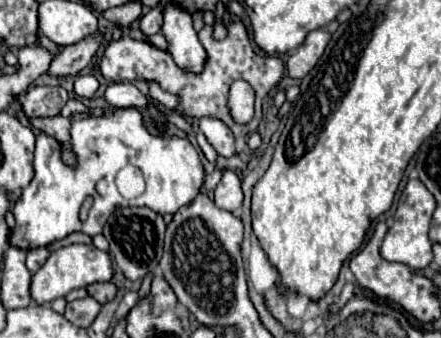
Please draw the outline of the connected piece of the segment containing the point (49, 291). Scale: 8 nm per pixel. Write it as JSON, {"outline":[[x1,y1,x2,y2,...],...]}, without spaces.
{"outline":[[71,244,65,248,59,248,57,252,51,252,51,256,45,260,45,264,39,268,39,272,31,278,31,300,35,304,47,304,59,296,69,294,75,288,85,288,95,282,107,282,113,276,113,264,109,254,95,250,87,244]]}

